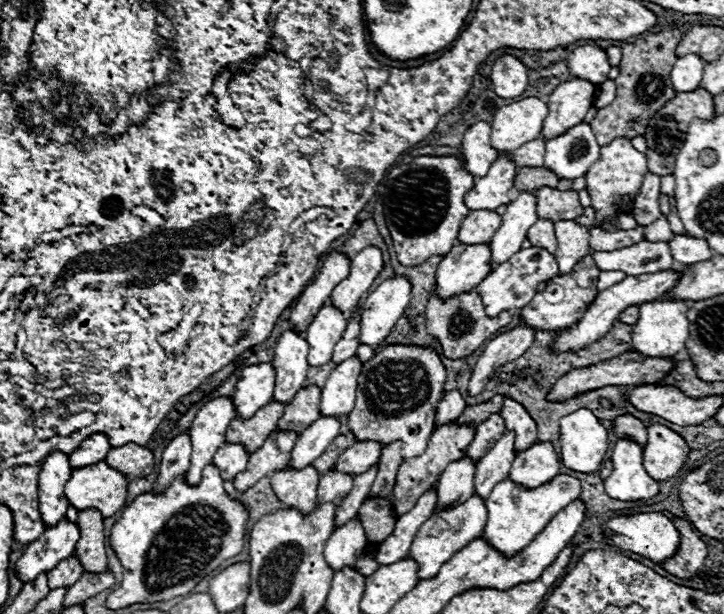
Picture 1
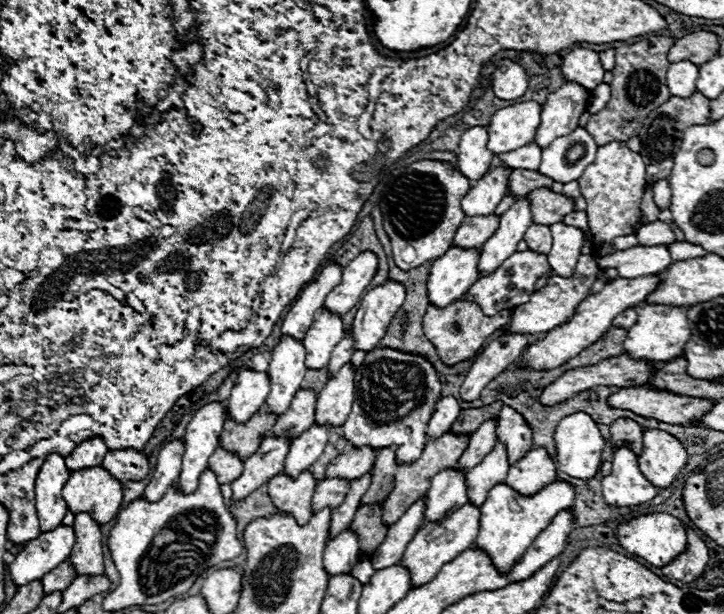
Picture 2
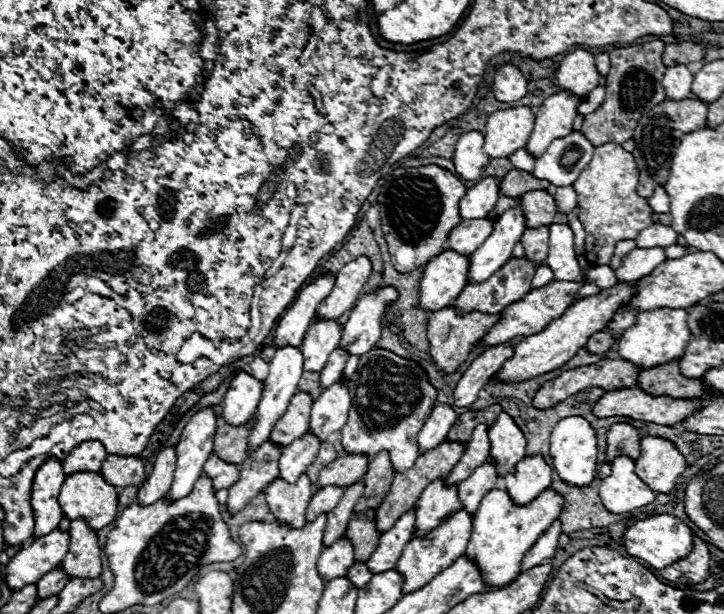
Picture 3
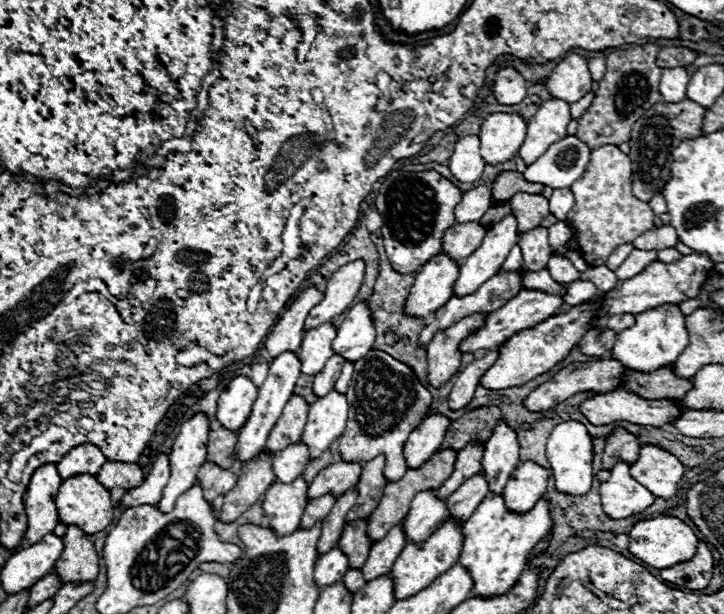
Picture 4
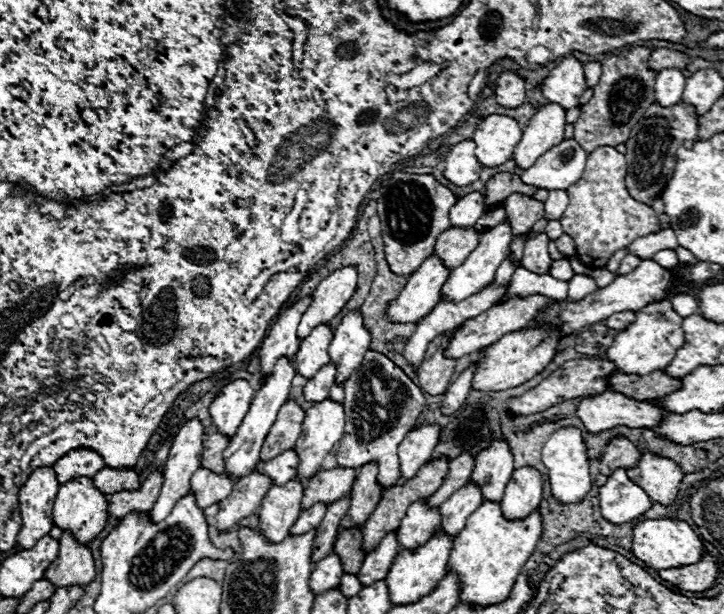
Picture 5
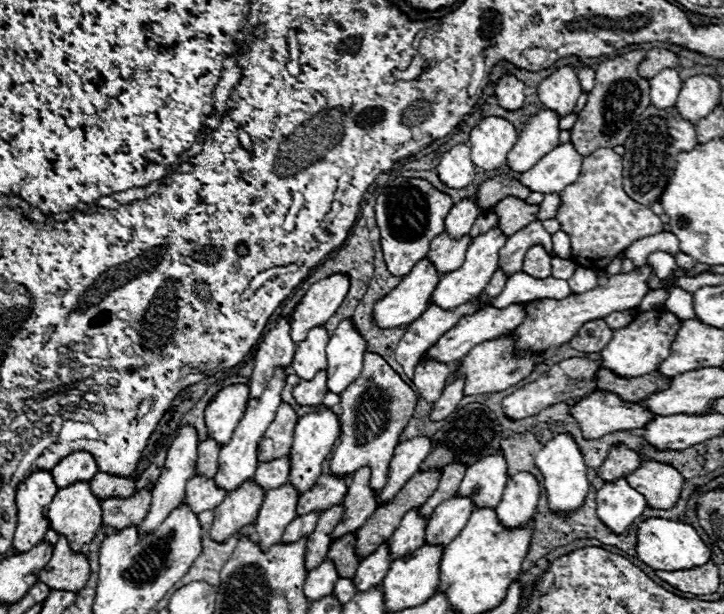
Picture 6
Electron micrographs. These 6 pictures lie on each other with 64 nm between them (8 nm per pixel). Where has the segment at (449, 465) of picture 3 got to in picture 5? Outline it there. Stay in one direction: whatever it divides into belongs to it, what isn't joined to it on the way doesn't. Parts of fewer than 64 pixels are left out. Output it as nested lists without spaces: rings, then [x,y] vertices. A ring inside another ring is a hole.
[[[446,456],[436,458],[436,460],[430,460],[428,464],[424,464],[424,466],[416,472],[414,478],[410,478],[410,480],[406,480],[406,482],[402,482],[402,484],[384,488],[382,500],[378,502],[376,510],[372,512],[372,516],[370,516],[370,518],[366,520],[366,524],[362,526],[364,550],[366,550],[366,552],[374,550],[374,548],[380,544],[380,540],[382,540],[388,532],[392,532],[392,530],[396,530],[396,528],[400,526],[400,520],[404,518],[404,514],[406,514],[406,510],[408,510],[408,506],[410,506],[412,502],[416,502],[418,498],[428,498],[428,496],[432,496],[432,494],[440,488],[440,484],[442,484],[442,482],[446,480],[446,476],[448,476],[448,464],[450,464],[450,460],[448,460]]]

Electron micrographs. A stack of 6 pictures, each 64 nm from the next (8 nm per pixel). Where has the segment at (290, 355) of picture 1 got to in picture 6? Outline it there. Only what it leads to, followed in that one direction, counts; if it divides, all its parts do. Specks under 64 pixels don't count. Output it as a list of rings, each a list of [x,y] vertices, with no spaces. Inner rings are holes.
[[[276,368],[276,370],[274,370],[274,378],[268,382],[266,390],[264,390],[264,392],[258,396],[258,400],[246,410],[246,414],[244,414],[244,418],[240,420],[240,424],[238,424],[238,428],[236,428],[232,440],[220,450],[220,466],[218,466],[218,472],[216,472],[214,478],[216,478],[216,482],[218,482],[220,486],[224,486],[228,492],[236,490],[244,480],[252,478],[254,472],[256,472],[256,468],[260,466],[260,462],[256,460],[256,456],[258,456],[258,442],[260,442],[260,438],[264,436],[266,428],[272,424],[278,406],[282,404],[282,390],[284,390],[284,386],[286,386],[286,376],[288,376],[286,370],[282,370],[282,368]]]

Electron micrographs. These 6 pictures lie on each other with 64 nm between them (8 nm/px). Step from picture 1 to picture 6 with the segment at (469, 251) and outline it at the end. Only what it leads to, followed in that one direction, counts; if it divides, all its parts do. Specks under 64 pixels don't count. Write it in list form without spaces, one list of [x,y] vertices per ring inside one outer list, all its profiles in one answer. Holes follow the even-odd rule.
[[[420,260],[410,274],[402,278],[398,288],[390,292],[374,308],[374,320],[378,326],[392,328],[404,326],[428,310],[430,296],[434,294],[442,274],[430,260]]]

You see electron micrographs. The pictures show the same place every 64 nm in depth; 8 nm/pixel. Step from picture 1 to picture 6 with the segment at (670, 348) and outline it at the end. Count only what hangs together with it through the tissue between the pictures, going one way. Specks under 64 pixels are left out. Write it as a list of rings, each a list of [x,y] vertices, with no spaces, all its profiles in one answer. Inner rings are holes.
[[[664,306],[638,312],[634,322],[628,324],[626,328],[614,330],[614,336],[608,342],[608,346],[600,350],[604,366],[618,376],[644,376],[646,372],[658,370],[658,366],[666,360],[666,356],[670,356],[670,348],[678,336],[680,324],[682,320],[672,312],[668,312]]]

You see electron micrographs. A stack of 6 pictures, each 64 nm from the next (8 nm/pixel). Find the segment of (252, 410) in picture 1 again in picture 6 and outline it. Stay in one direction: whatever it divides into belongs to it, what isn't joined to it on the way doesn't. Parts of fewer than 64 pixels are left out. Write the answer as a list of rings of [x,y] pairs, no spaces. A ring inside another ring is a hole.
[[[232,384],[222,388],[204,412],[204,420],[210,436],[220,444],[228,444],[238,422],[242,420],[248,408],[250,388],[246,384]]]

